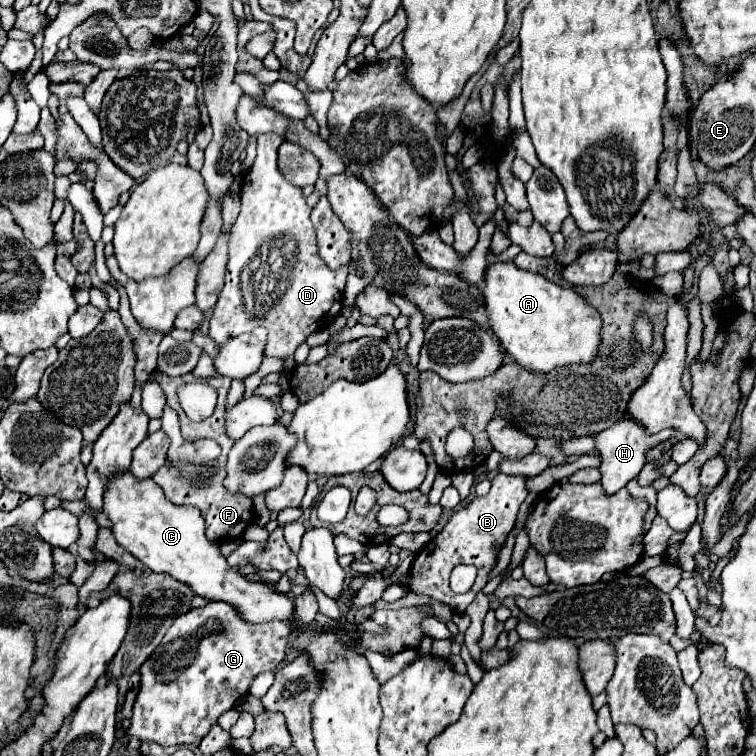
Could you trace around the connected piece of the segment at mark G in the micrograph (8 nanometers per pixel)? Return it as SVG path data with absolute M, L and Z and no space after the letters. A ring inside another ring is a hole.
M207 603L205 607L179 615L163 637L163 645L159 645L151 659L139 669L141 689L133 705L133 719L127 735L139 737L141 741L155 741L159 745L199 745L207 731L217 723L219 715L235 707L235 703L247 695L255 675L261 671L273 671L283 661L289 633L289 627L281 621L247 625L247 621L243 623L239 613L225 603Z

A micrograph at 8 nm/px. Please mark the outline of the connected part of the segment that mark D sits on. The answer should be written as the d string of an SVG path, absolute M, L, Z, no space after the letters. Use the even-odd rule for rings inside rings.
M263 133L257 141L257 159L253 167L243 175L241 185L241 211L231 227L229 261L225 271L225 287L215 305L215 313L209 325L209 337L221 345L235 335L249 333L257 327L267 329L267 355L289 357L305 339L319 329L325 329L341 311L343 289L347 281L347 267L329 269L319 257L315 231L311 225L311 207L305 203L303 189L285 181L277 167L277 149L283 143L283 135Z

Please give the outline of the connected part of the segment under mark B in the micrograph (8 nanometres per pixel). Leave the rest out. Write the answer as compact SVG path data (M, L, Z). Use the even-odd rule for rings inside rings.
M497 475L493 479L489 495L477 497L465 509L457 511L449 519L445 529L417 553L417 557L413 561L413 573L409 575L409 585L405 585L405 587L409 591L425 593L431 599L447 603L455 613L463 613L465 607L473 601L475 593L487 585L489 573L497 565L497 553L499 553L501 545L505 543L509 531L513 529L517 511L527 497L525 481L527 481L525 477ZM461 563L473 563L479 573L477 573L473 589L469 593L457 595L449 589L449 573L451 573L453 567L457 567Z

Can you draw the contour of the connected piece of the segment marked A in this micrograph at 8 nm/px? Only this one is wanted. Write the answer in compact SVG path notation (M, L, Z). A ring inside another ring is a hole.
M495 261L495 263L487 265L485 287L481 289L481 293L485 299L485 307L489 313L489 325L491 325L493 333L499 337L507 355L513 361L517 361L519 365L523 365L525 369L551 371L555 367L587 363L587 361L595 359L599 341L601 341L601 317L573 289L559 287L553 281L547 281L545 277L541 277L539 273L523 271L523 269L515 267L513 261L507 261L507 263Z

